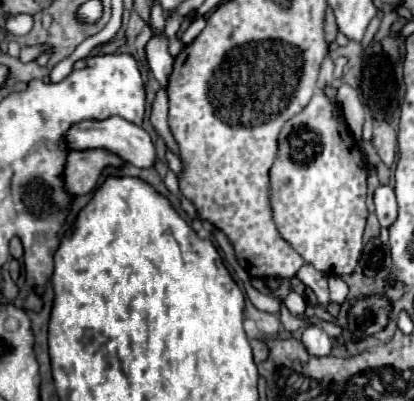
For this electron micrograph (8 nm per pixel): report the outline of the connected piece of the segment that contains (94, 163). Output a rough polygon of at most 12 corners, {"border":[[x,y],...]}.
{"border":[[107,150],[69,152],[63,186],[83,196],[97,186],[105,166],[121,166]]}

